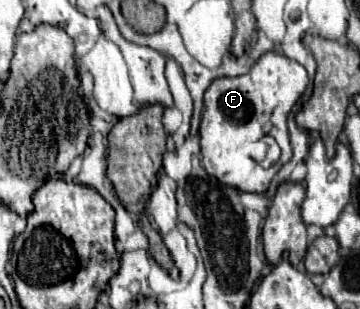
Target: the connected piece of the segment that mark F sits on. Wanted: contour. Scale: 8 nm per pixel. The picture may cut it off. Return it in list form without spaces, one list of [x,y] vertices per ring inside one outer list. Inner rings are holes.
[[[280,52],[262,54],[244,76],[212,80],[210,88],[204,92],[204,112],[200,122],[204,170],[232,188],[264,194],[274,174],[292,158],[286,116],[300,100],[306,86],[306,68]],[[264,134],[274,136],[282,148],[282,158],[270,168],[262,168],[266,156],[266,146],[262,144]]]

